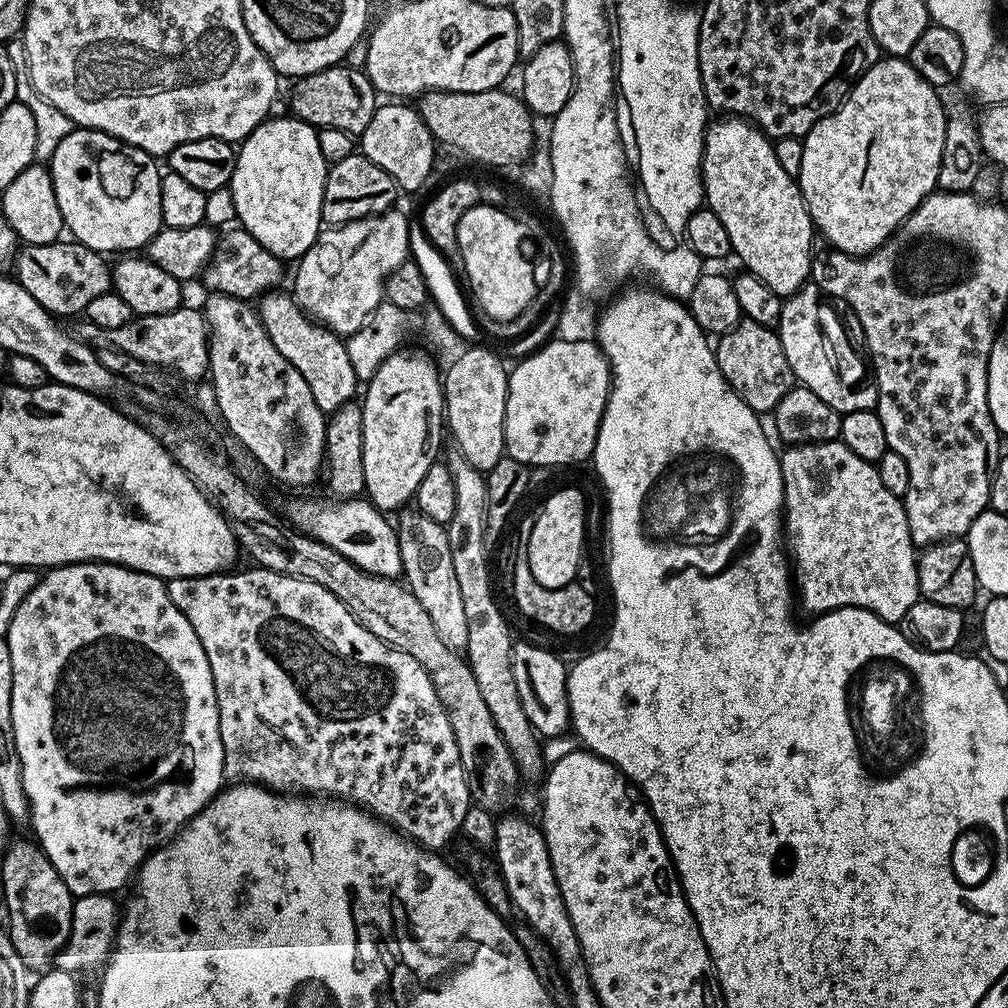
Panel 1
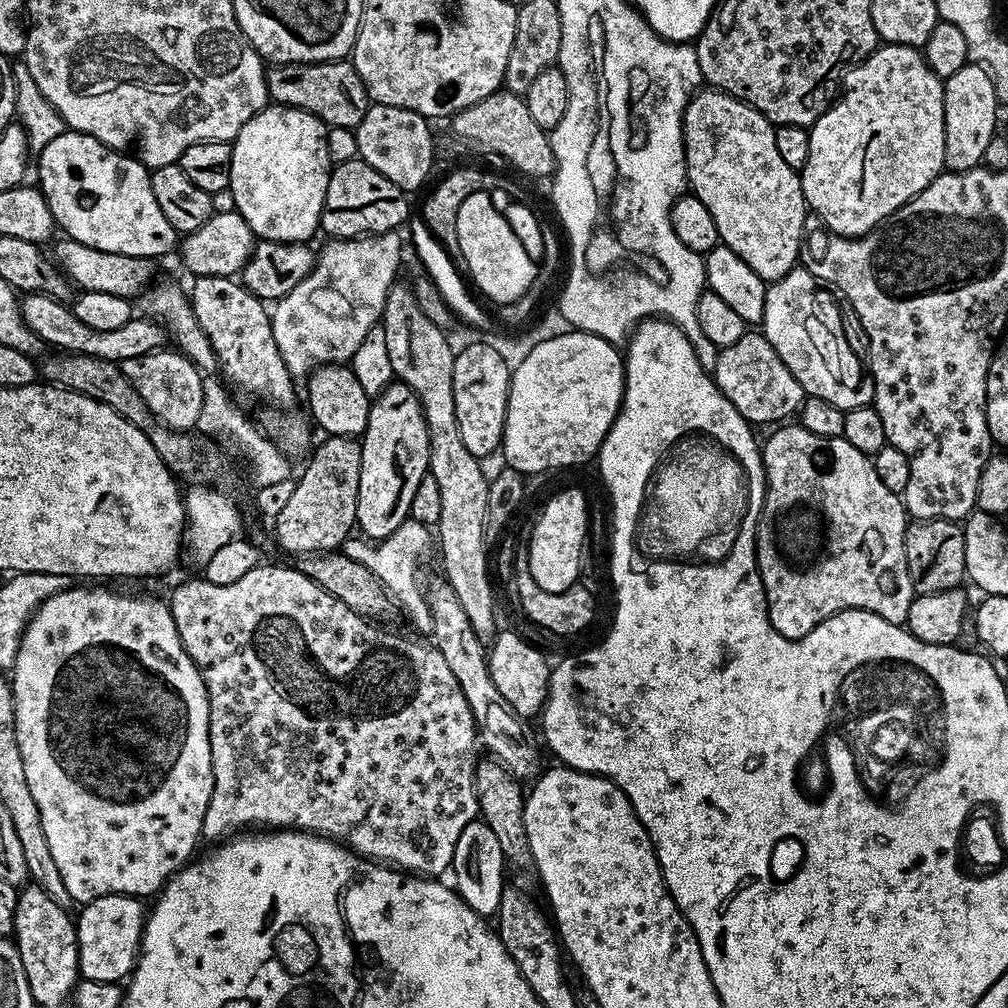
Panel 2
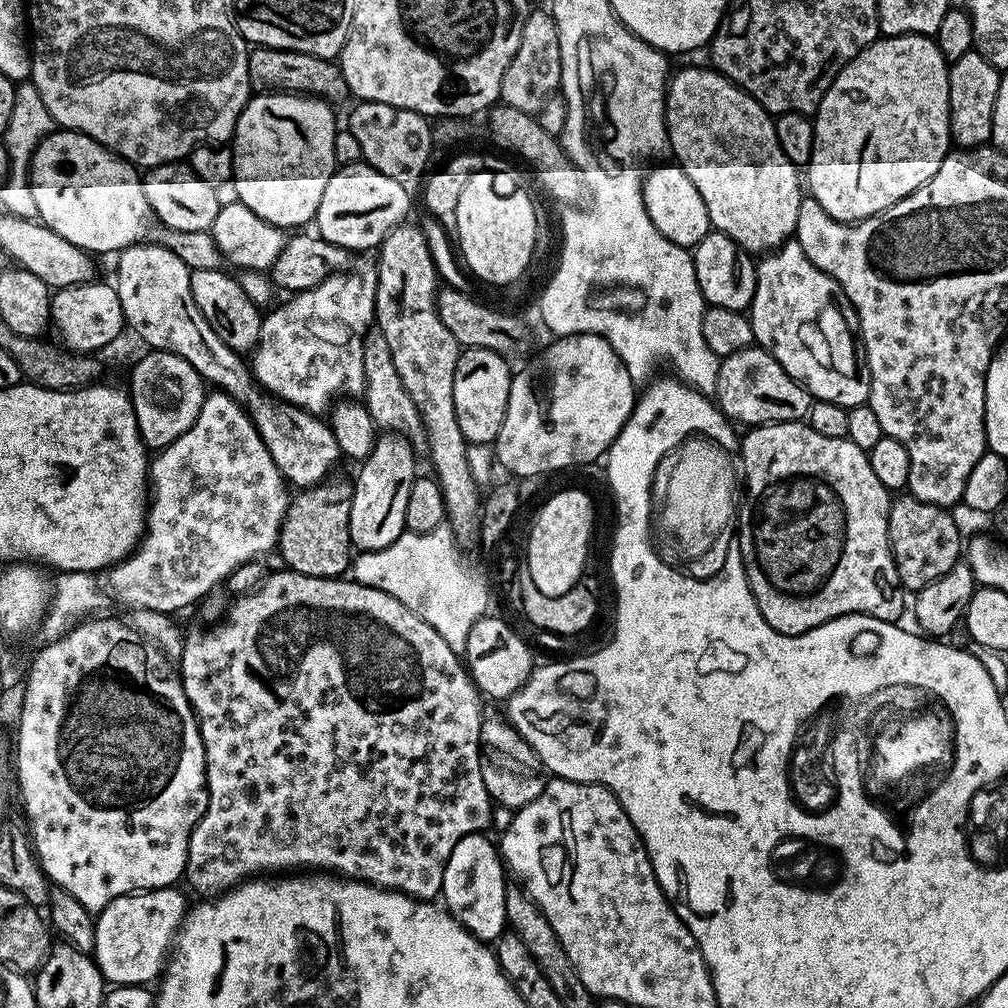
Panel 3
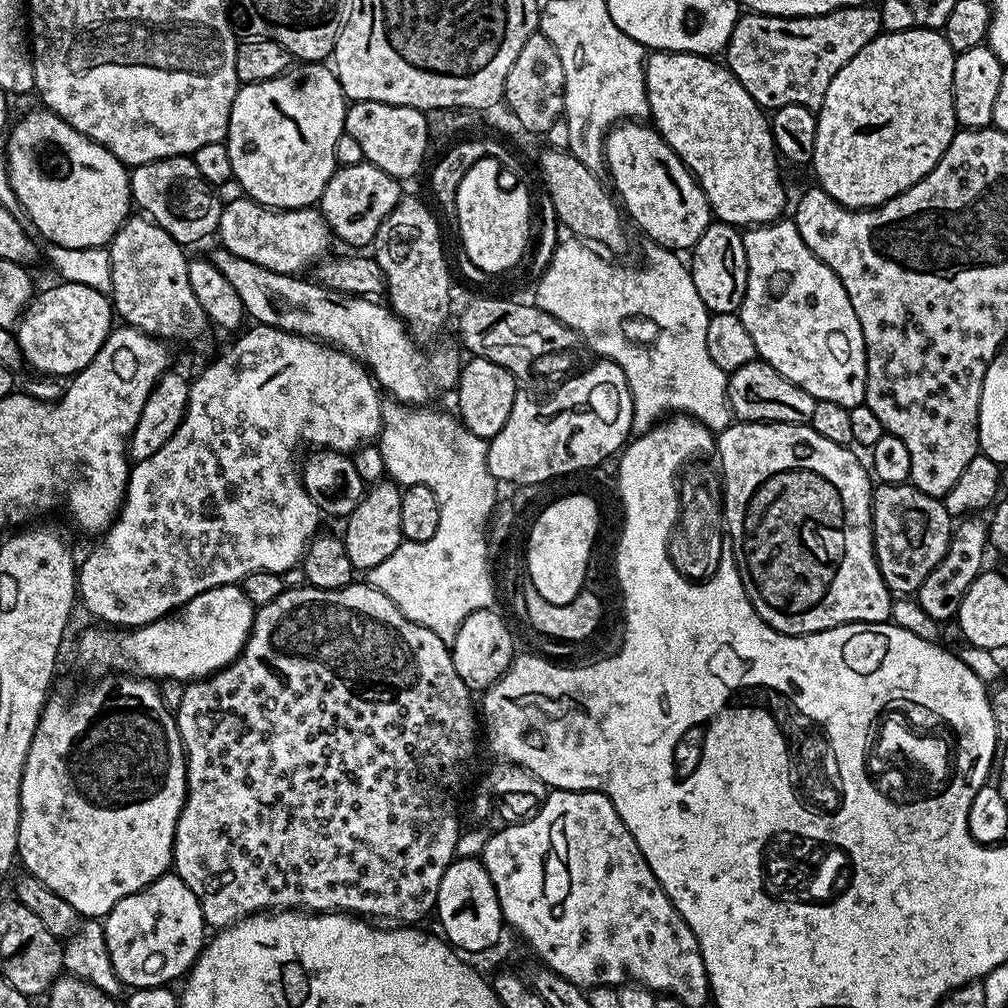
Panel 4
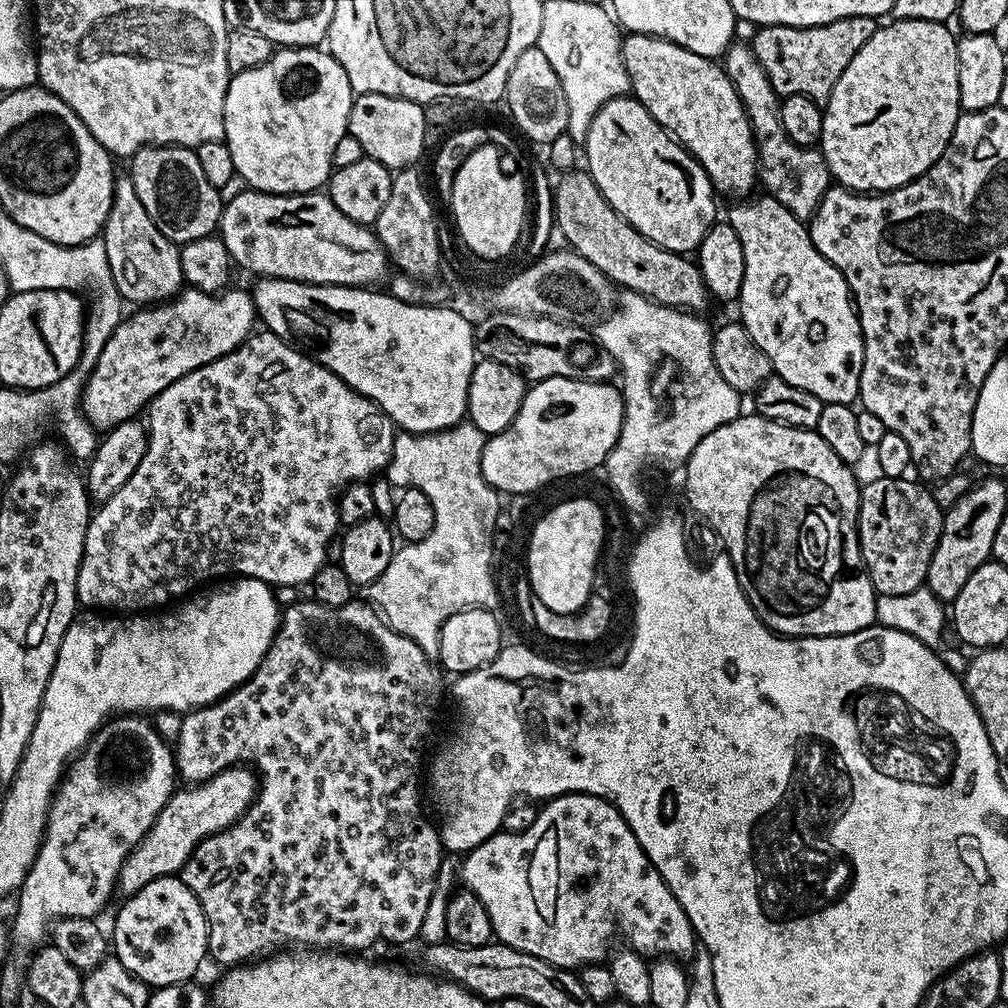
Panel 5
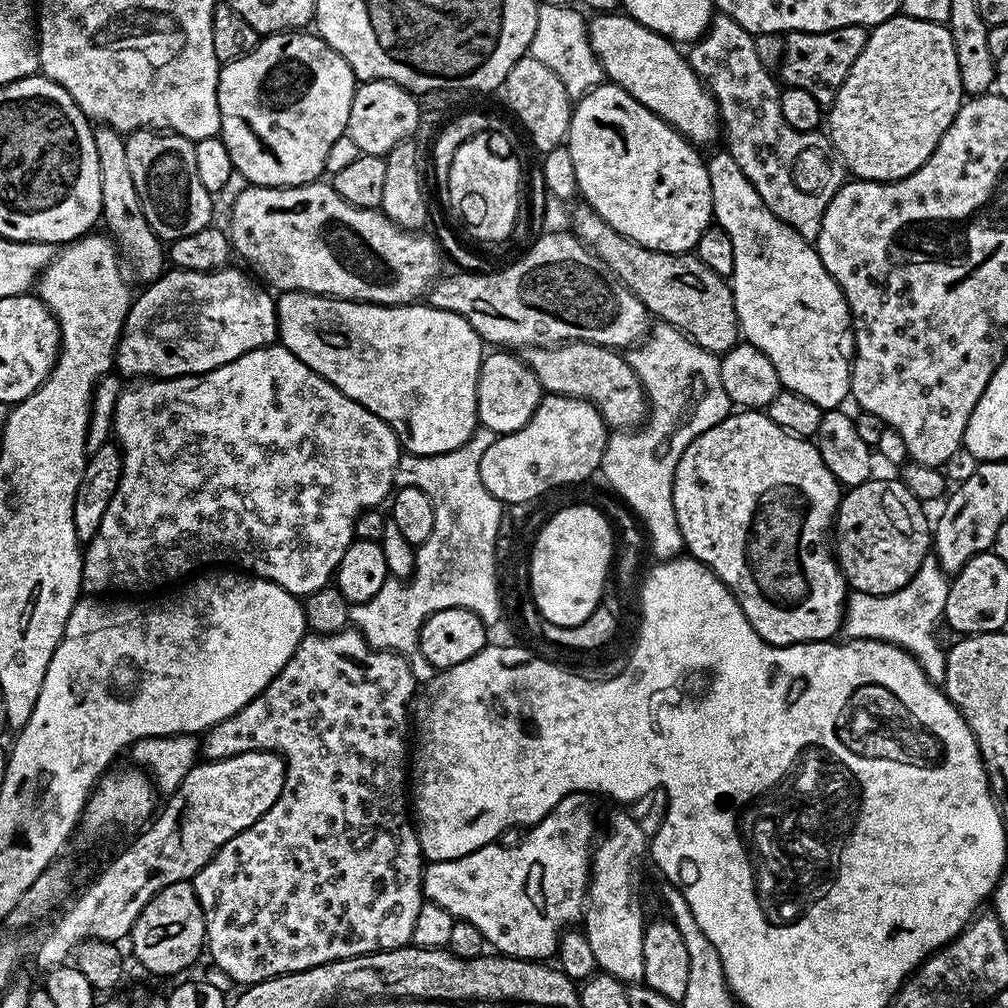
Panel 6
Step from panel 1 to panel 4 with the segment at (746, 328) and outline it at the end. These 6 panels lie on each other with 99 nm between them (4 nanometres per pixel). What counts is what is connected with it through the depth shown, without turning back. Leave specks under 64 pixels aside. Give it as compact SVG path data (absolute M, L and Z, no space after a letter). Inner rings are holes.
M759 358L746 362L728 377L728 407L740 422L762 424L811 424L816 399L802 390L790 378L782 378L774 366Z

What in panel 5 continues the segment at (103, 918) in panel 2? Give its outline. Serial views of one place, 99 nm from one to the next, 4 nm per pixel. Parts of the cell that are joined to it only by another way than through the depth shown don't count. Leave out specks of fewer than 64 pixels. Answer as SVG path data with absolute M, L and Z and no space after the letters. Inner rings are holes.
M177 875L156 878L147 883L135 895L127 897L114 922L112 933L112 948L126 970L149 987L181 984L191 981L203 960L206 960L208 950L208 920L201 908L201 903L194 892L186 886L184 880Z

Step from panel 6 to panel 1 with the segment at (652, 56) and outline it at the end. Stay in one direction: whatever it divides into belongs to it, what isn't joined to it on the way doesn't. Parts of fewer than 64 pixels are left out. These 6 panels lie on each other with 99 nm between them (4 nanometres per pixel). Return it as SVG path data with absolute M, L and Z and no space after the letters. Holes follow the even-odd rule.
M731 114L716 118L704 129L704 153L700 163L700 177L704 183L704 204L718 214L718 222L726 226L730 234L730 246L734 256L745 264L747 271L764 283L774 295L787 298L805 284L812 274L812 236L814 225L799 183L782 166L776 157L773 141L755 124Z

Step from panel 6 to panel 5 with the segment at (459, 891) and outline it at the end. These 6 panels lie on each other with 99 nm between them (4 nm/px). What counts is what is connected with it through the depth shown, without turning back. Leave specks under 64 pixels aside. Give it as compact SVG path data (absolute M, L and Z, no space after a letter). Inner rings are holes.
M569 792L547 801L541 808L544 809L537 814L536 821L525 832L501 830L463 857L464 865L460 868L460 880L464 884L461 885L467 891L473 892L482 902L482 906L486 906L486 914L490 914L492 930L499 943L508 944L514 950L522 950L526 954L534 954L534 958L542 958L554 966L569 970L607 961L610 956L608 947L612 944L612 931L615 928L628 939L627 947L645 958L671 958L684 962L695 953L698 941L690 918L686 918L686 910L682 910L678 898L674 898L670 886L666 886L662 874L658 874L658 870L642 850L638 838L632 833L620 811L609 800L605 800L603 796L587 796L585 792Z

